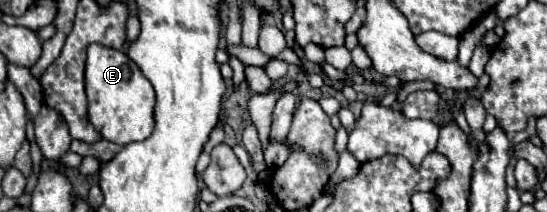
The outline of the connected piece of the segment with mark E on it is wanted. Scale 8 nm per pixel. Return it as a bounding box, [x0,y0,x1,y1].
[86,45,154,145]

